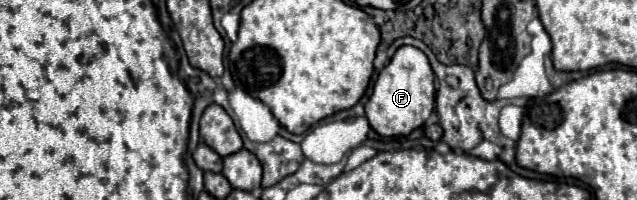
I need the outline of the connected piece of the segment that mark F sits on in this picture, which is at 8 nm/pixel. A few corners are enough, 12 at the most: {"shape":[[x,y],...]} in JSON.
{"shape":[[398,48],[366,104],[384,138],[408,136],[434,112],[428,56]]}

